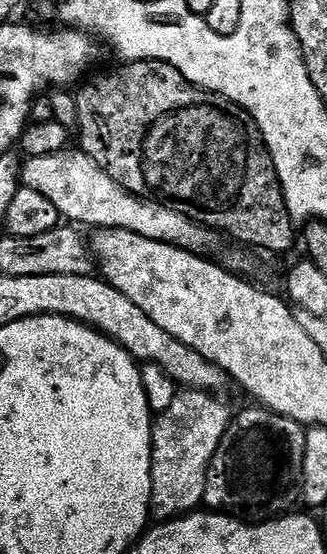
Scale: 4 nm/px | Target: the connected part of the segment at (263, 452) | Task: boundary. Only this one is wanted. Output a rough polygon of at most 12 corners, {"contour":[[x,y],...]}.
{"contour":[[238,414],[203,505],[262,523],[300,504],[307,429]]}

